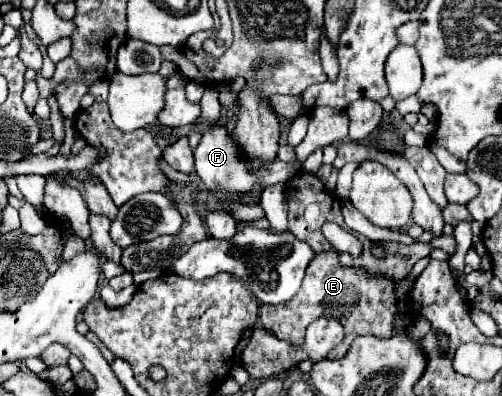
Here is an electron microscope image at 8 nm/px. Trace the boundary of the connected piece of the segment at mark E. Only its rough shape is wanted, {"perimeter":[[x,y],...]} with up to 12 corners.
{"perimeter":[[318,253],[300,293],[262,305],[260,321],[300,347],[320,317],[338,319],[356,335],[390,337],[396,283]]}

